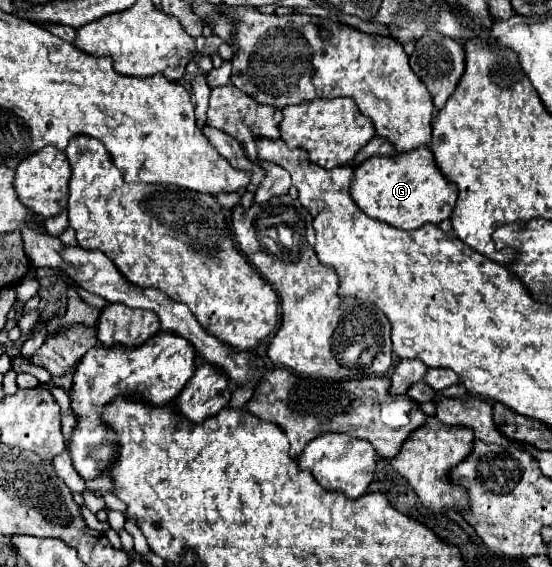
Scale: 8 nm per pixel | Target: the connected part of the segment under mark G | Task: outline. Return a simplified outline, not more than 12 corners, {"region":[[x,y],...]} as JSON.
{"region":[[428,146],[354,168],[354,202],[416,230],[452,214],[456,186]]}

